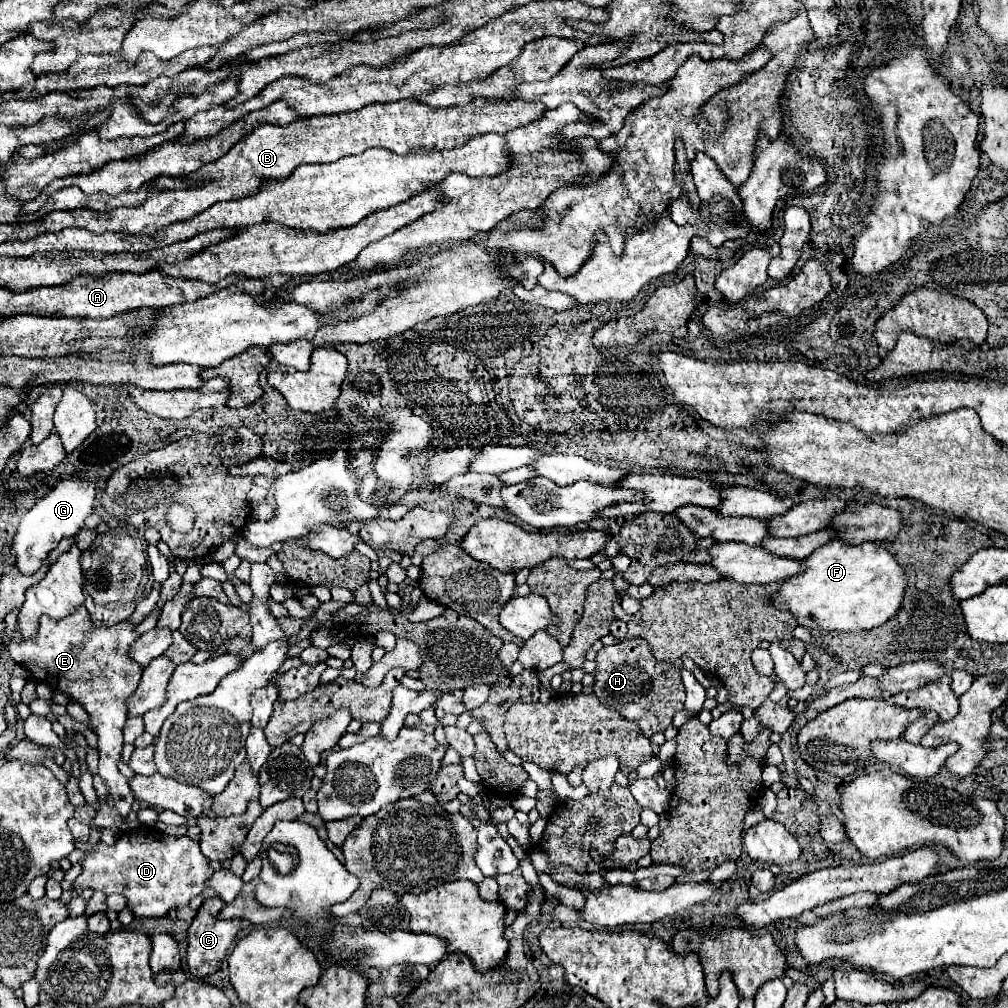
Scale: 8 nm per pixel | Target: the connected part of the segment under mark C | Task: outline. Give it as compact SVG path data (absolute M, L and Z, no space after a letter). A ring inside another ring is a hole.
M200 910L188 928L188 970L194 978L214 974L230 954L240 920L218 920L214 914Z

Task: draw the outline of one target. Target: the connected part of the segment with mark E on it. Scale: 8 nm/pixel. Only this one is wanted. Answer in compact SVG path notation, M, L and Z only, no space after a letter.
M80 606L74 614L52 620L42 618L38 636L32 640L20 638L18 632L14 632L12 642L8 644L10 656L16 664L24 666L34 678L40 682L52 686L52 690L58 690L66 696L70 696L74 702L82 704L82 708L90 716L90 724L94 732L100 736L98 750L100 750L100 766L98 774L110 788L110 798L114 800L114 808L120 812L122 818L128 816L132 810L132 790L128 786L128 778L124 778L118 772L118 760L122 752L122 726L126 722L126 698L136 690L136 684L140 680L142 668L128 658L128 646L138 638L138 632L134 630L134 624L120 622L116 626L108 628L96 628L84 606Z

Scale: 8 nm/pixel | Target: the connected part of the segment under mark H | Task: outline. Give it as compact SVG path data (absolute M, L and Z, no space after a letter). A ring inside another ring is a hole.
M630 638L612 646L604 646L594 660L596 672L592 690L598 700L604 706L616 710L620 716L638 722L648 738L656 732L664 732L674 714L684 708L686 692L680 678L680 668L656 660L652 656L650 644L644 638Z

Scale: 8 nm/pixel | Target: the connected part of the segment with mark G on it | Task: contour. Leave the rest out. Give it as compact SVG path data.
M70 478L70 480L60 480L44 498L40 498L20 520L18 530L12 538L12 554L16 556L14 566L24 574L36 574L42 566L42 560L46 560L48 552L54 550L60 542L60 538L74 536L80 528L82 522L88 514L92 514L94 502L96 502L96 486L90 480L82 478Z

